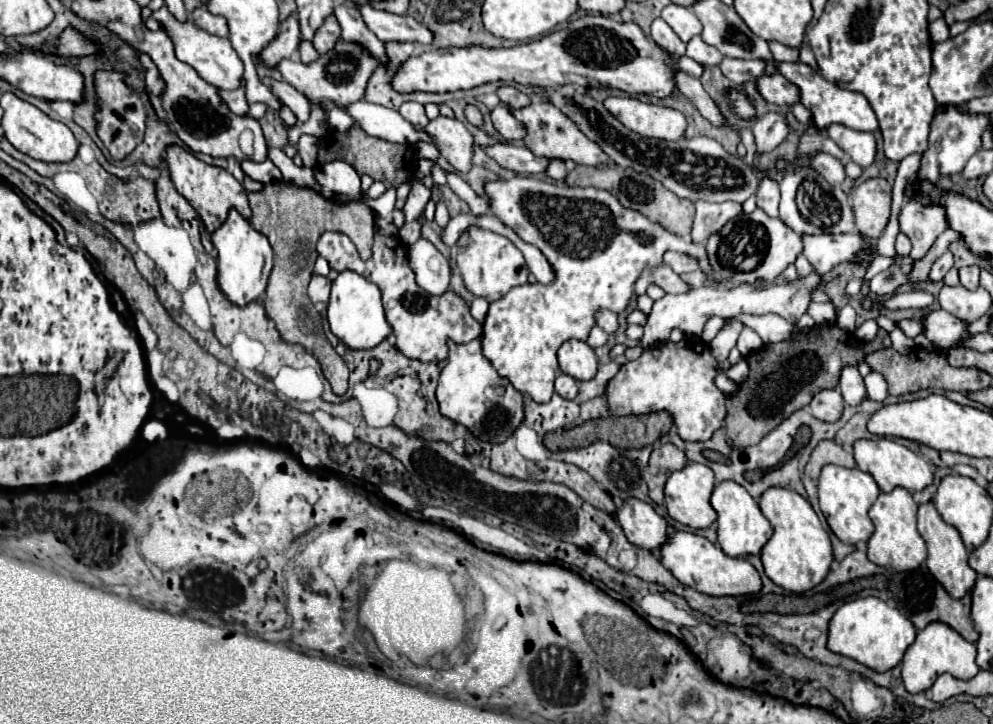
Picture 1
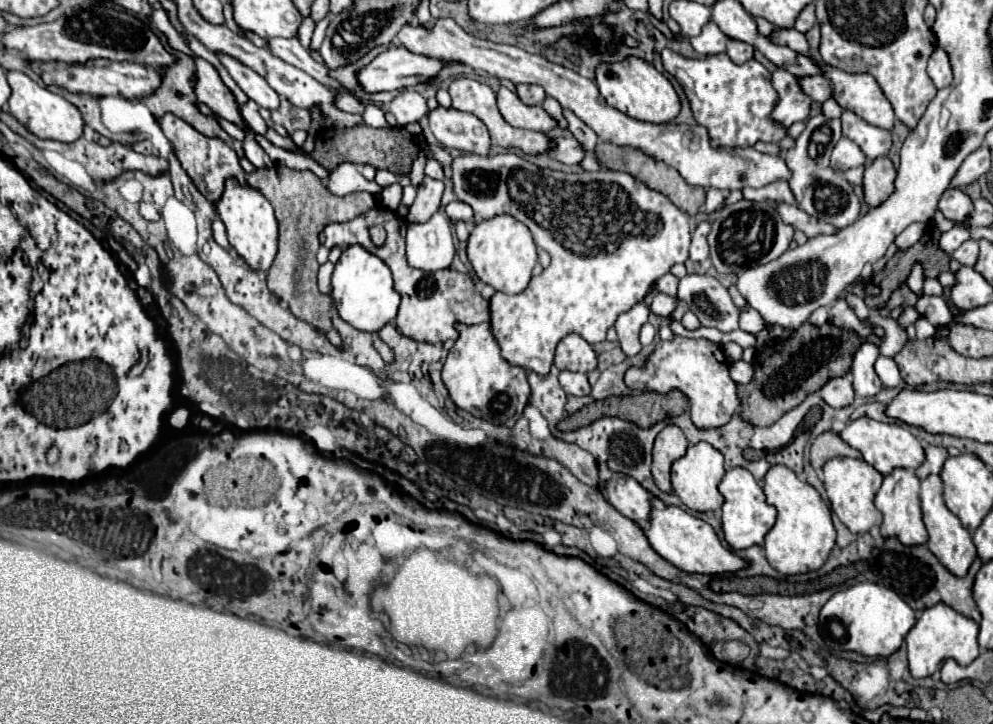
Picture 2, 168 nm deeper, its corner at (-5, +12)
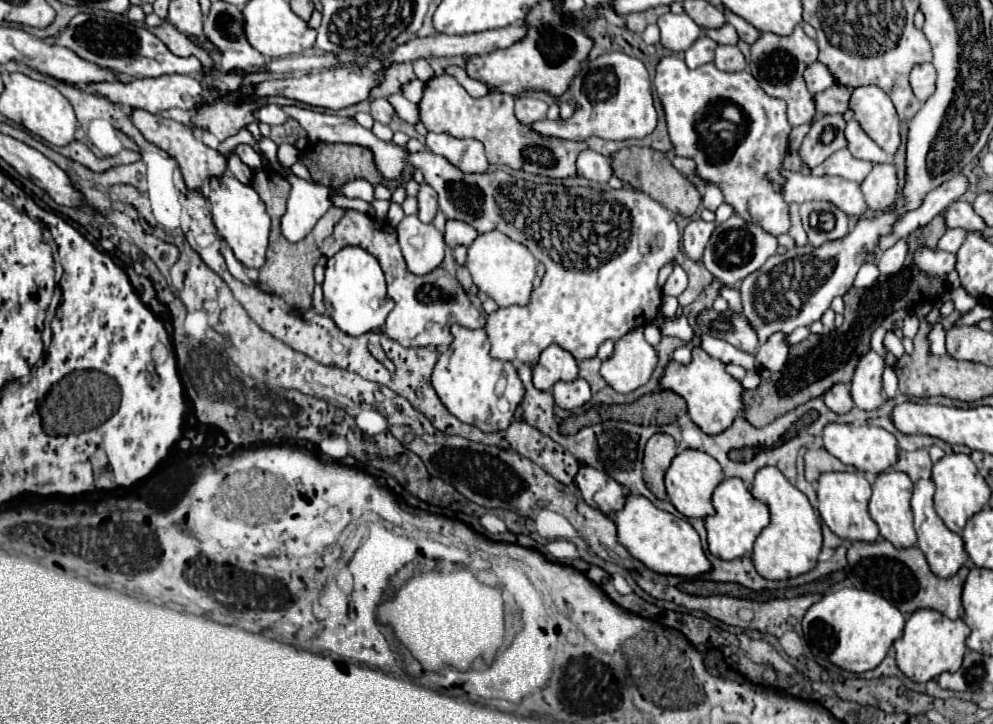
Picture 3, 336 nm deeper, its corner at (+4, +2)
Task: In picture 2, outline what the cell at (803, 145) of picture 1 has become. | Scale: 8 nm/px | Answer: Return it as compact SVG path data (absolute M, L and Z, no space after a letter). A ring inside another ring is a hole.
M817 114L805 122L805 130L795 138L795 144L785 152L783 158L791 170L789 188L795 194L797 206L801 206L801 210L823 222L829 222L837 228L845 228L859 218L861 202L853 192L853 186L845 182L843 172L835 172L829 166L831 150L839 138L841 138L841 122Z

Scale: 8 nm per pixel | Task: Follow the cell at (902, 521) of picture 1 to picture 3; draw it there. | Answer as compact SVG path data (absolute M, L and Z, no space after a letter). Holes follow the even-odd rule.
M890 470L880 472L872 484L872 498L870 498L870 516L880 528L880 536L892 542L896 548L916 546L916 532L912 526L912 510L910 510L910 496L912 496L912 480L908 474Z

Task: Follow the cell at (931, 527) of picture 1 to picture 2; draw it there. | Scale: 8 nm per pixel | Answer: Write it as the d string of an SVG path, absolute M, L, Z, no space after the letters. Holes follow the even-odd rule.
M931 474L929 478L925 478L921 482L921 508L923 508L923 522L927 526L929 532L929 550L937 556L937 560L957 578L963 578L969 570L969 566L973 564L973 560L977 558L977 550L969 538L969 532L961 526L961 520L949 512L949 508L943 502L943 482L939 476Z

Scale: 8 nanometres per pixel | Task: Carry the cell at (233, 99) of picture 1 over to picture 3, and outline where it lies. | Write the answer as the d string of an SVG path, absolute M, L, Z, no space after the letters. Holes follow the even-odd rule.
M262 138L262 140L258 142L258 148L260 148L260 152L264 154L264 158L266 158L268 166L270 166L270 168L274 168L274 170L278 170L278 172L282 172L282 164L276 160L278 146L276 146L270 138Z

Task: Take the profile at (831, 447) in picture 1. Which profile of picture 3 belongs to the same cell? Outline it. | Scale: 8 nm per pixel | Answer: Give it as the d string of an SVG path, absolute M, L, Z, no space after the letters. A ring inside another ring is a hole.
M810 448L804 456L806 480L816 482L824 472L854 472L856 468L842 464L838 458L830 456L824 448Z

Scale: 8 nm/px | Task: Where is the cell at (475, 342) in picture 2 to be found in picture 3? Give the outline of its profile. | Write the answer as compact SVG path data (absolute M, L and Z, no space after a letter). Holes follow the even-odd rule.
M460 324L452 326L454 342L440 354L434 372L432 386L442 404L462 422L480 428L482 432L506 430L514 418L514 410L524 398L522 380L512 362L494 360L490 356L490 340L486 330L470 330Z

